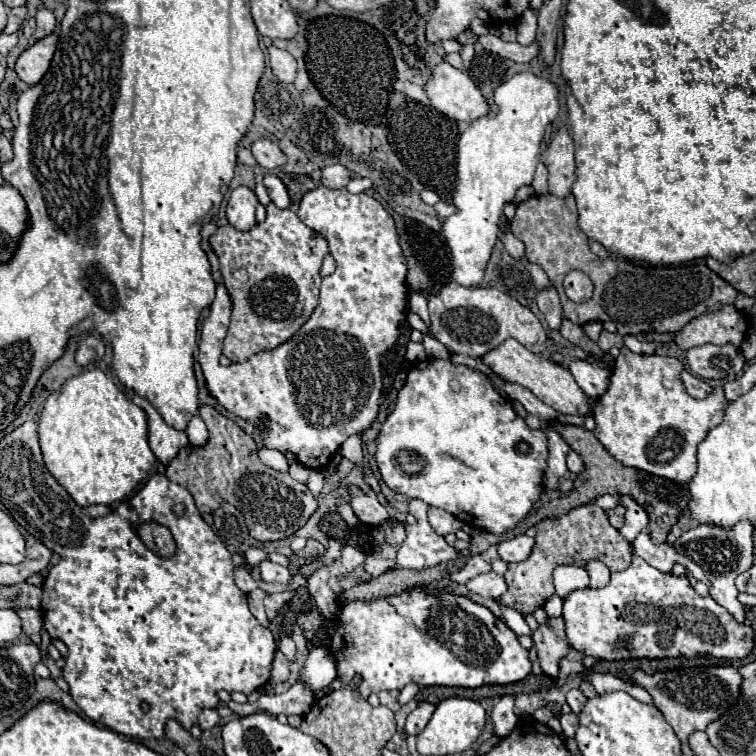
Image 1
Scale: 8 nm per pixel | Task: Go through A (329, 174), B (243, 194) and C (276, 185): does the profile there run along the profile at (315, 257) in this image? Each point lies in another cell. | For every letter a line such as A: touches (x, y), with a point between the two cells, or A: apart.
A: apart
B: touches (242, 230)
C: touches (278, 206)

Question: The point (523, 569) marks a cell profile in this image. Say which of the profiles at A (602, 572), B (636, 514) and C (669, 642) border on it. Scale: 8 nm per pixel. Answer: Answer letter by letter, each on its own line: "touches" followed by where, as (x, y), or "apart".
A: touches (600, 561)
B: touches (623, 537)
C: touches (627, 567)

